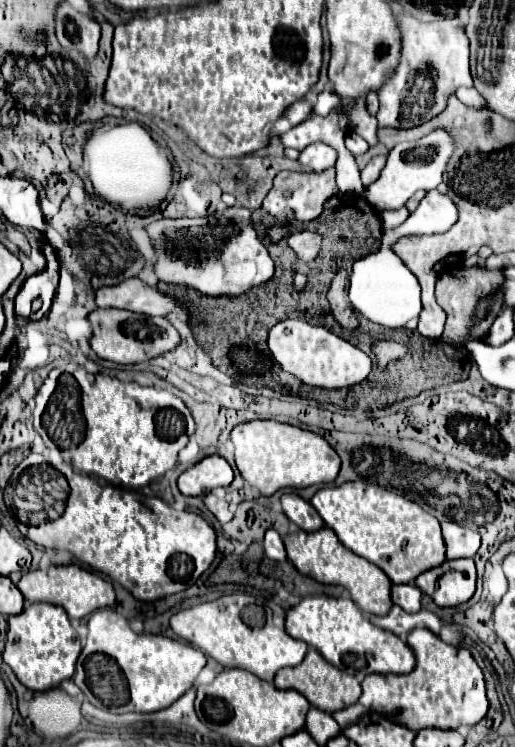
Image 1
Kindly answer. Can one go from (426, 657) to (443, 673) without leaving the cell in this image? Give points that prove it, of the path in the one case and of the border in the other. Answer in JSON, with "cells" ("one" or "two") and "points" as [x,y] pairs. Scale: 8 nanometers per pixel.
{"cells":"one","points":[[433,667]]}

